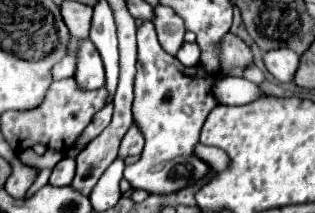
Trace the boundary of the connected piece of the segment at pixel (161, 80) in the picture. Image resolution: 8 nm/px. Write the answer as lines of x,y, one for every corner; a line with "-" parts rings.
144,22
138,28
138,72
134,80
134,124
140,126
144,134
144,150
136,164
126,166
124,178
134,186
148,190
152,194
172,194
186,186
200,182
210,166
194,154
194,148
200,138
200,130
212,112
218,106
214,96
214,84
230,76
232,68
248,68
254,64
252,50
236,34
228,32
224,40
218,42
220,70
208,72
202,62
196,66
180,66
180,60
168,54
160,42
152,22

